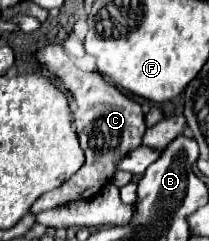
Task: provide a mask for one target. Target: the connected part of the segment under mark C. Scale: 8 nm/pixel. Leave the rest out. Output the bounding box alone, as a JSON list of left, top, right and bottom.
[31,44,147,214]

